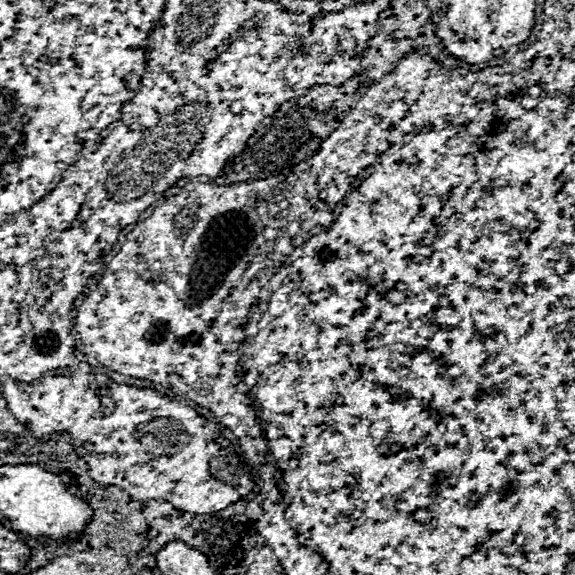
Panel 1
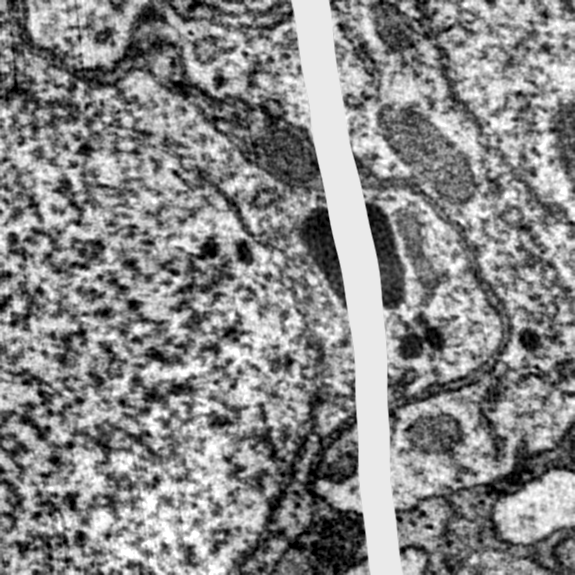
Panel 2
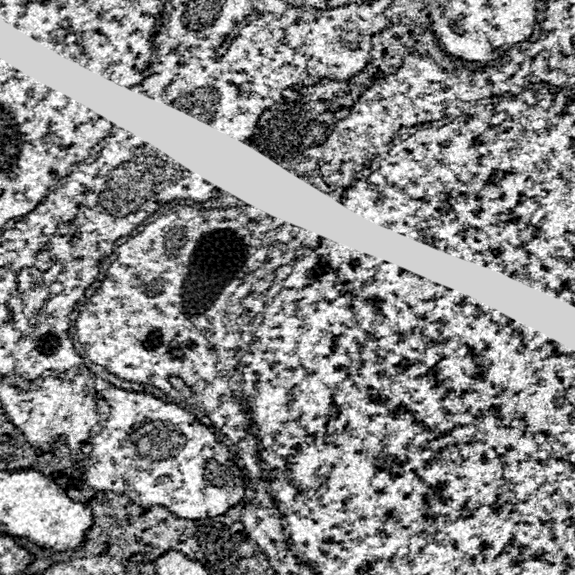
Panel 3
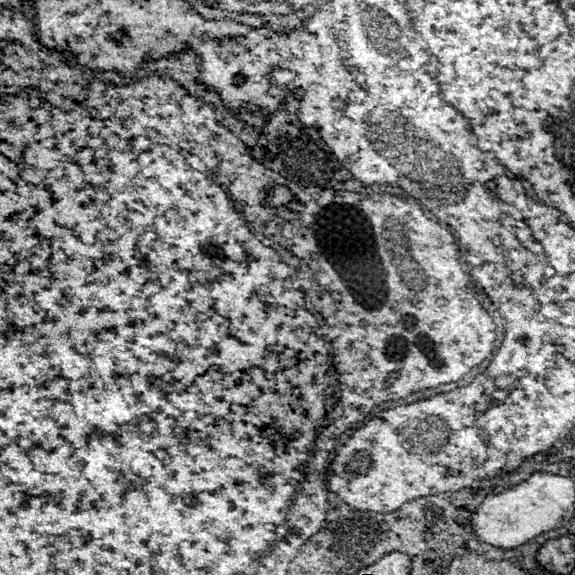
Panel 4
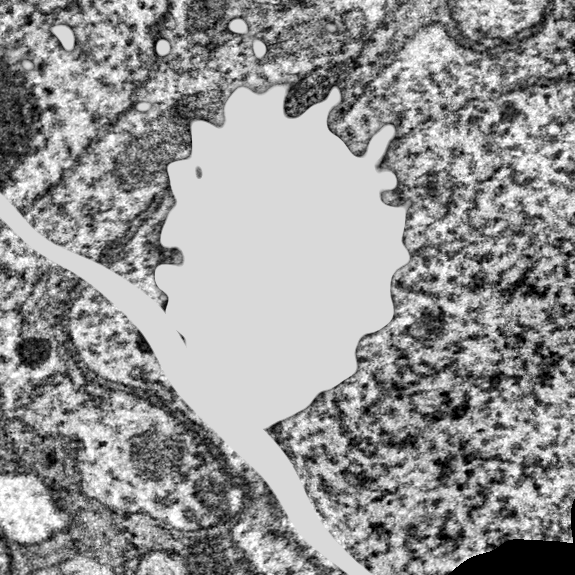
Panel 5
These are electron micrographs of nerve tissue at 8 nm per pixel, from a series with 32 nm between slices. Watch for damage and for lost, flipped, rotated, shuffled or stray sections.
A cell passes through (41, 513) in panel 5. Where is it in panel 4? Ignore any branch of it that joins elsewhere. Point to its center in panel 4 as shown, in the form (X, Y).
(545, 503)

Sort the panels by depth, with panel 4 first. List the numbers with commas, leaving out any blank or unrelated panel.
4, 2, 3, 1, 5

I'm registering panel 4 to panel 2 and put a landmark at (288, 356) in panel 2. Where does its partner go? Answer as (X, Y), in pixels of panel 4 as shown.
(296, 355)

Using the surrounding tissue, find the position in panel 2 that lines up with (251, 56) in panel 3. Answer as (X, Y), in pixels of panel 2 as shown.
(346, 69)

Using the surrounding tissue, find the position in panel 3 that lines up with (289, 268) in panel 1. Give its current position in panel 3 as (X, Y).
(281, 283)

